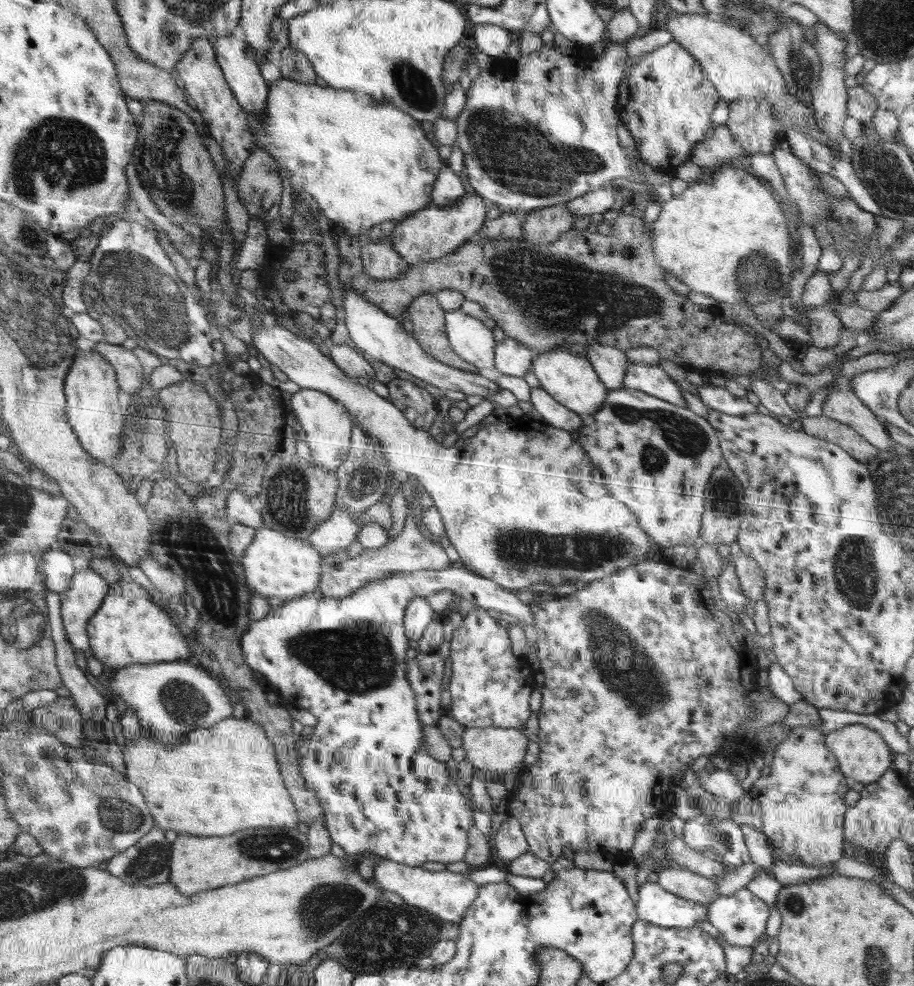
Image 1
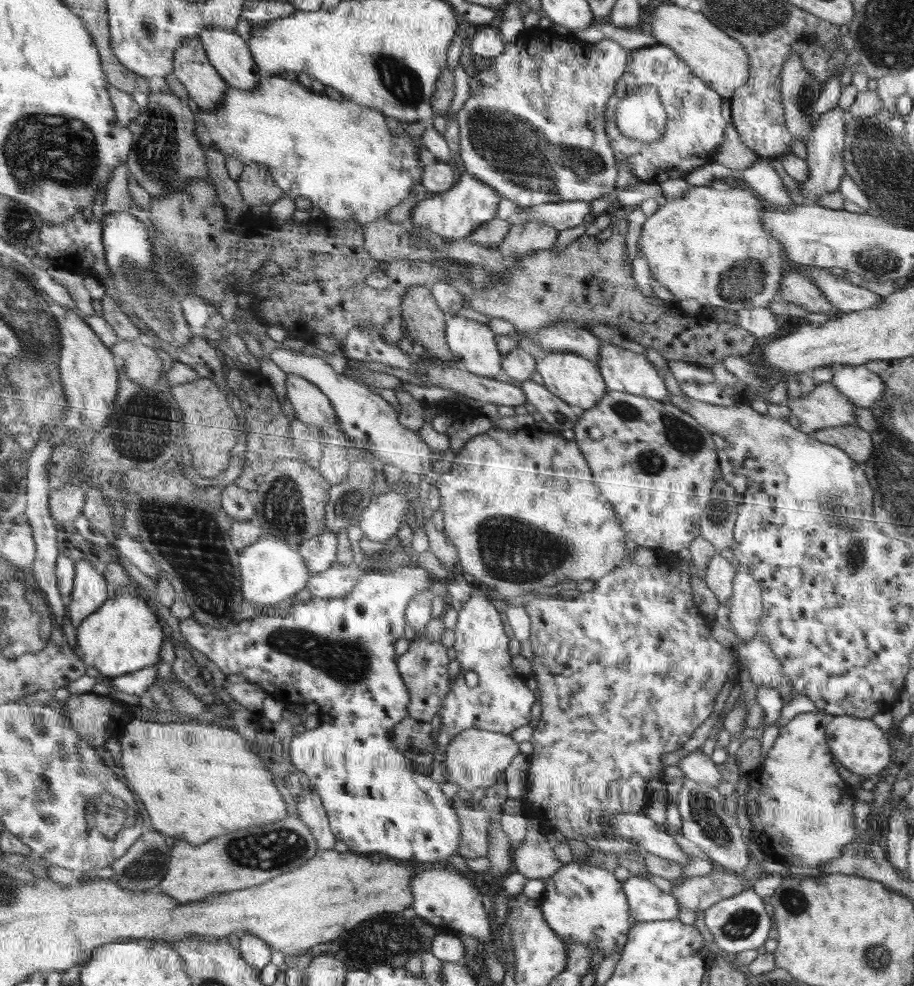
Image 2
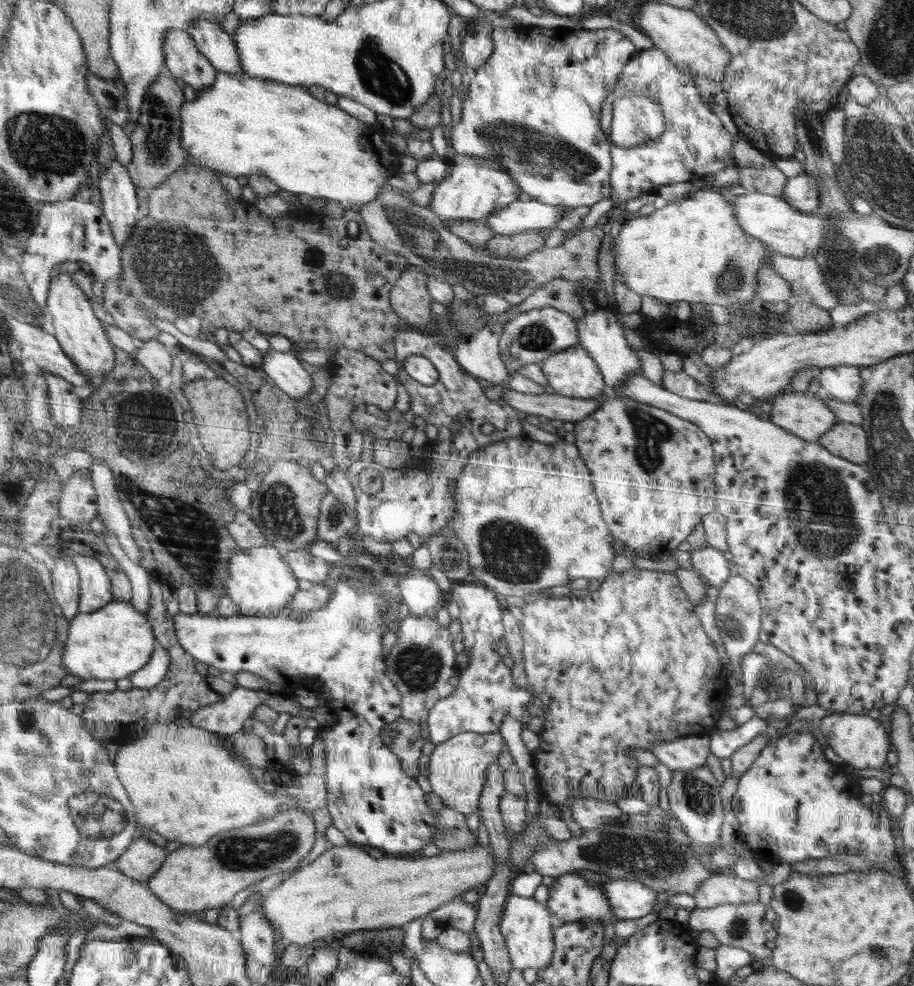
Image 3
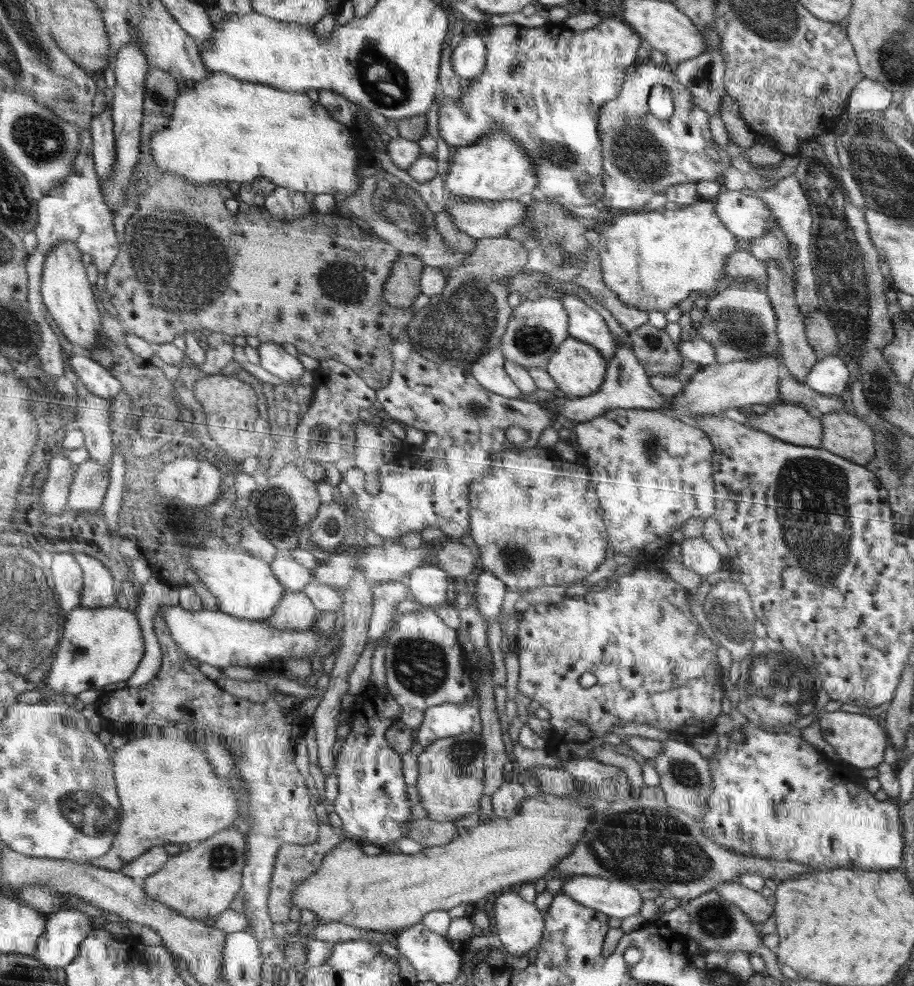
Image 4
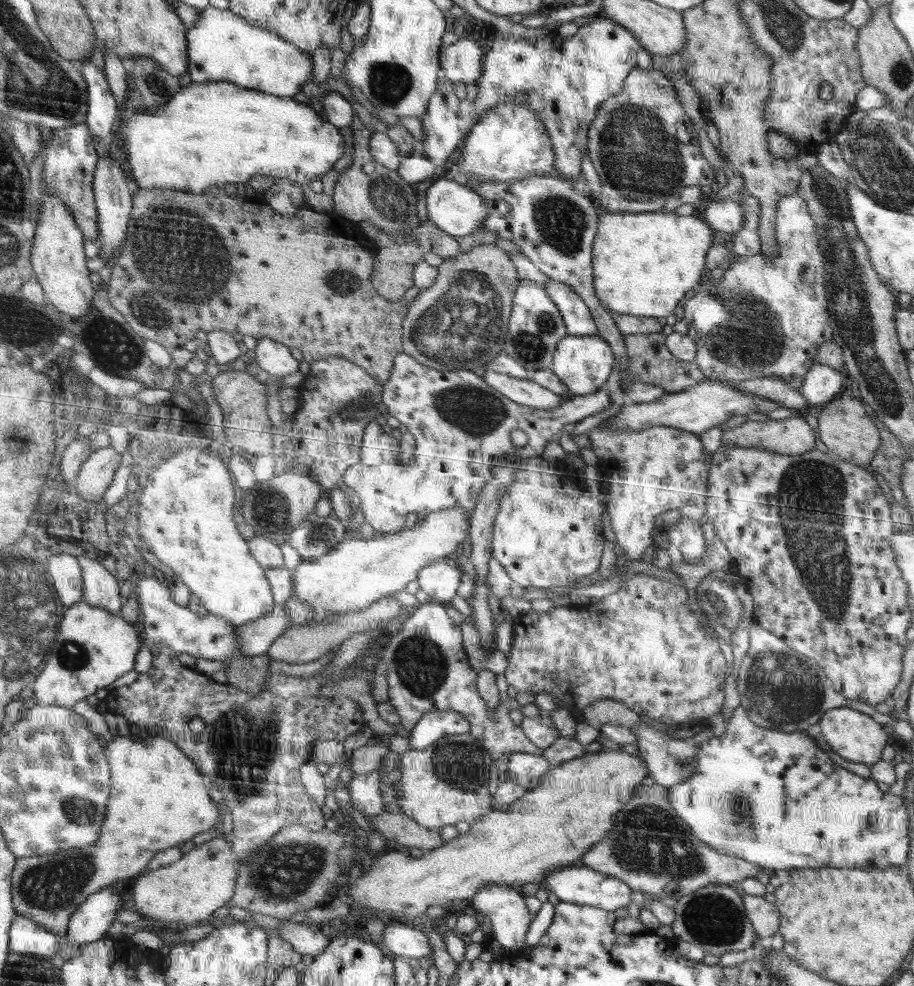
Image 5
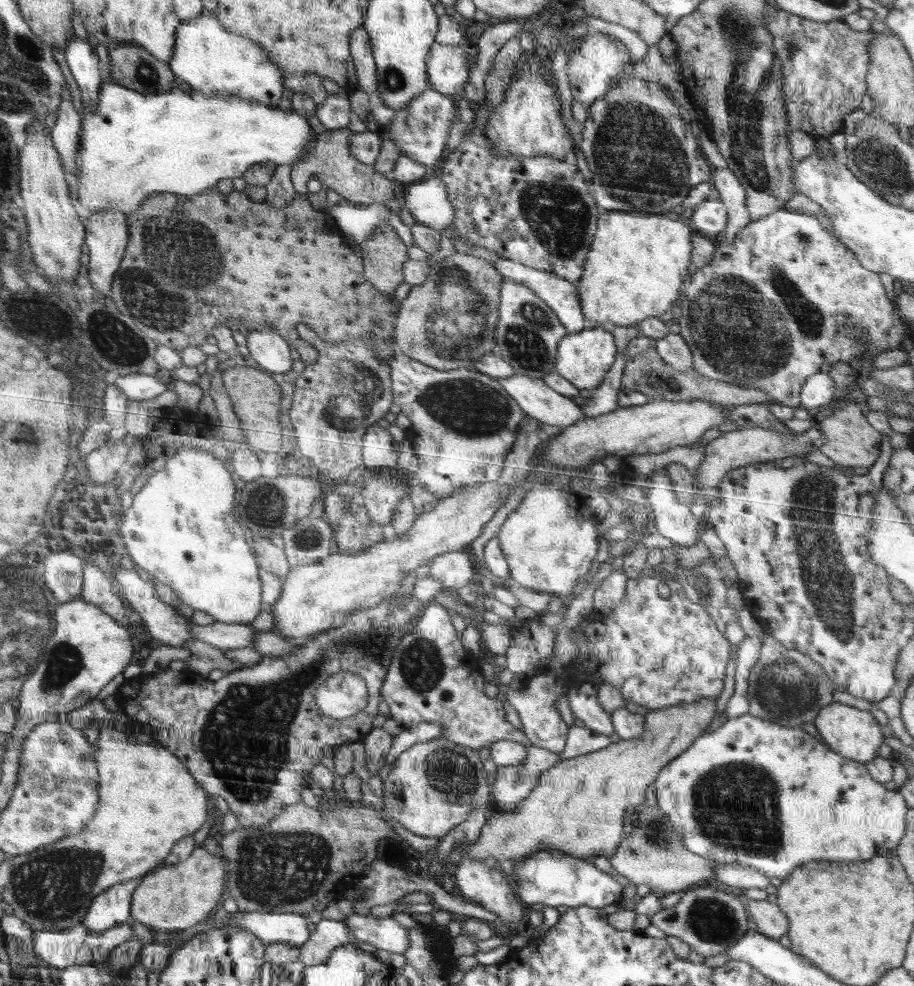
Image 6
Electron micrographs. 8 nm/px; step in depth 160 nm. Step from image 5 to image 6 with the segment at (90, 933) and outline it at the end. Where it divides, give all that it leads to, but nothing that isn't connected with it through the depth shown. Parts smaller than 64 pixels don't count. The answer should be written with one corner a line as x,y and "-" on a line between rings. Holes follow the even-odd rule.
142,878
124,881
107,888
96,896
91,907
84,915
82,925
88,932
104,933
119,924
131,920
131,901
134,899
135,888

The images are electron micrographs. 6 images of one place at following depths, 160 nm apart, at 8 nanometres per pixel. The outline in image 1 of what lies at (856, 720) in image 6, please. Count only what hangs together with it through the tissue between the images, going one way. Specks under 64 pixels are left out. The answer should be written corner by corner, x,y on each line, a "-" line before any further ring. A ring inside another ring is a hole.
849,724
840,728
840,730
827,731
825,745
837,758
840,772
843,772
850,783
875,783
888,769
894,767
895,754
885,743
882,736
861,724

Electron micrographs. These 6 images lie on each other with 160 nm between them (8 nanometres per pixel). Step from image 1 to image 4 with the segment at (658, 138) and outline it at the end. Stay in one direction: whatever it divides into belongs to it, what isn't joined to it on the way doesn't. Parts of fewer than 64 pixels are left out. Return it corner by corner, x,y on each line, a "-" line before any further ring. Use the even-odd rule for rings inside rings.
650,60
629,66
618,96
601,107
597,119
603,156
605,193
602,201
605,209
644,210
652,196
663,194
671,186
720,180
723,172
732,165
727,152
712,140
709,117
696,106
692,93
676,80
667,63
656,65
-
654,85
664,85
672,93
673,114
670,119
656,119
648,109
646,103
-
713,143
721,156
719,164
704,151

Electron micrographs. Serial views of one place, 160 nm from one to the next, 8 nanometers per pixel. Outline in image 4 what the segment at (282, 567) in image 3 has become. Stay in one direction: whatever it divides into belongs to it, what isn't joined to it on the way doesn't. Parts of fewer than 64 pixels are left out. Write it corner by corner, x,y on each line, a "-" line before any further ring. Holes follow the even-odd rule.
208,536
204,548
196,548
190,554
190,565
199,575
199,580
207,586
208,592
216,597
220,612
246,620
268,619
274,607
286,596
284,584
275,576
266,560
258,560
242,547
226,544
220,536

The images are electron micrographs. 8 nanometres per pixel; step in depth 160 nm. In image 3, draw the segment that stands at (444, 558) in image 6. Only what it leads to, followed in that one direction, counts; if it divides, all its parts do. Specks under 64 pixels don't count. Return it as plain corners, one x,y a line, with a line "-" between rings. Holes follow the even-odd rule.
428,570
409,571
399,580
398,590
402,596
402,604
406,604
410,608
410,614
414,616
429,615
445,601

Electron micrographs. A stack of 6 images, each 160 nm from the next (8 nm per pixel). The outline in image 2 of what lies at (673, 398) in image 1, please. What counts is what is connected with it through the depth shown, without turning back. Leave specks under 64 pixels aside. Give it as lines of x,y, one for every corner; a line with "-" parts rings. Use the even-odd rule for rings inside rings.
600,340
598,365
605,380
605,386
609,390
624,391
662,402
669,402
669,398
672,396
661,379
659,371
654,369
654,365
644,354
634,353
616,344

